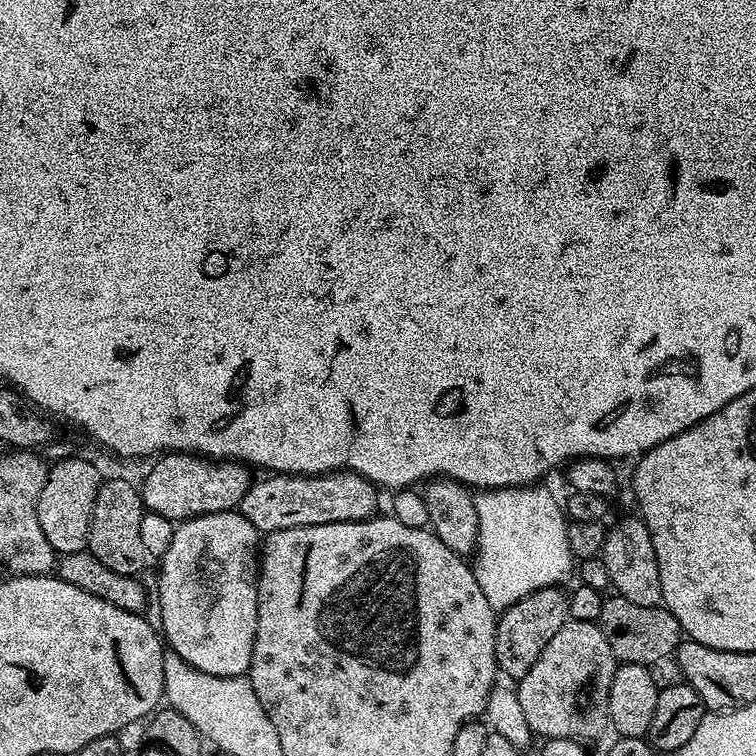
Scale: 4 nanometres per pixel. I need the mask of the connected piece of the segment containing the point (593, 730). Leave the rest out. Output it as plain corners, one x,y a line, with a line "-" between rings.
569,618
546,642
546,650
538,654
538,662
526,670
526,674
515,685
518,702
522,702
522,711
526,714
526,722
537,737
544,736
550,740
578,740
589,742
596,740
604,731
609,731
608,699
610,698
610,682
614,682
614,674
618,667
615,654
610,650
610,642
606,642
606,634
599,623
582,622

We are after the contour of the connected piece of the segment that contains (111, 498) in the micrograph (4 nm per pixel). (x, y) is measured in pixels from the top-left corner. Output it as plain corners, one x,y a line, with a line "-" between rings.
105,479
100,485
98,490
98,498
94,498
94,510
92,511
92,517
90,518
90,530
88,531
88,546
87,551
94,554
94,558
98,558
98,562
102,562
102,566
106,566
106,570
110,570
114,574
126,574
127,576
139,577
141,575
140,571
144,568
144,563
146,563
146,557
144,551
142,550
142,537
138,535
138,529
142,527
142,518
145,514
144,499
140,496
140,489
135,483
131,484
128,480
108,480

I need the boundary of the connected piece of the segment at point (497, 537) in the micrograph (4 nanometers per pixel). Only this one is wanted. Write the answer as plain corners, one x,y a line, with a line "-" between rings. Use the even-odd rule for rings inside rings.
524,485
521,488
487,488
481,489
475,495
475,509
478,511
478,524
479,524
479,538
477,540
477,547
474,553
474,559
472,562
473,572
475,577
478,578
478,586
482,589
482,594
485,595
486,600
490,603
490,606
497,612
504,611
505,608
509,608
514,602
520,601
522,598
529,596
532,592
537,592
540,589
557,587
567,578
568,574
573,573
574,570
574,557
570,550
570,540
568,532
568,519
563,509
561,501
546,488
545,485

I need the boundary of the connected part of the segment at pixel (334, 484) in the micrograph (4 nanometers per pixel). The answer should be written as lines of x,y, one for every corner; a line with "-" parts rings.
341,470
316,476
277,473
265,477
253,481
238,509
261,534
297,529
298,526
367,520
377,511
377,487
353,472

